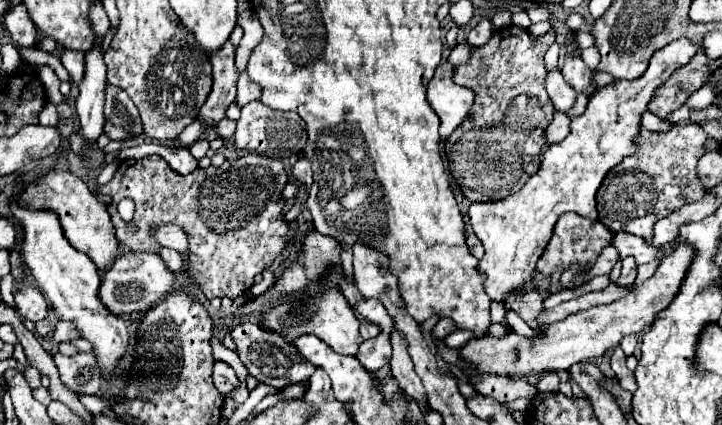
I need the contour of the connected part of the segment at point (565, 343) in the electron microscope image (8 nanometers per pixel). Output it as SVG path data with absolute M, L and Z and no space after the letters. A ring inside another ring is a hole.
M680 243L672 255L662 259L656 273L648 281L632 289L626 297L616 299L608 305L598 305L586 311L578 311L568 319L550 325L544 331L544 335L536 335L534 343L516 333L508 333L498 339L490 335L482 339L480 337L470 339L460 349L460 357L472 363L478 371L488 371L498 375L542 375L546 371L566 371L574 363L600 357L608 349L616 347L622 341L622 337L632 333L638 335L640 331L648 329L654 323L656 315L664 311L672 303L674 295L680 291L680 285L688 273L692 259L694 259L694 249L688 243Z

